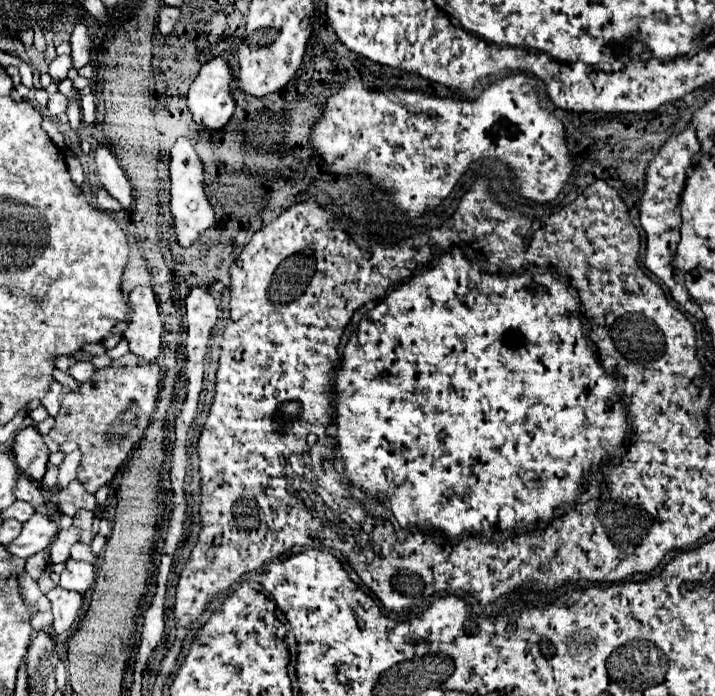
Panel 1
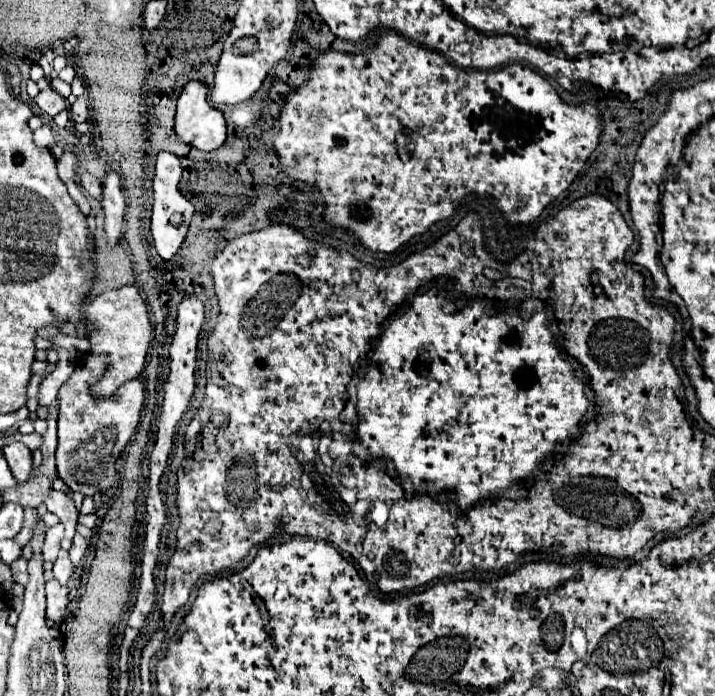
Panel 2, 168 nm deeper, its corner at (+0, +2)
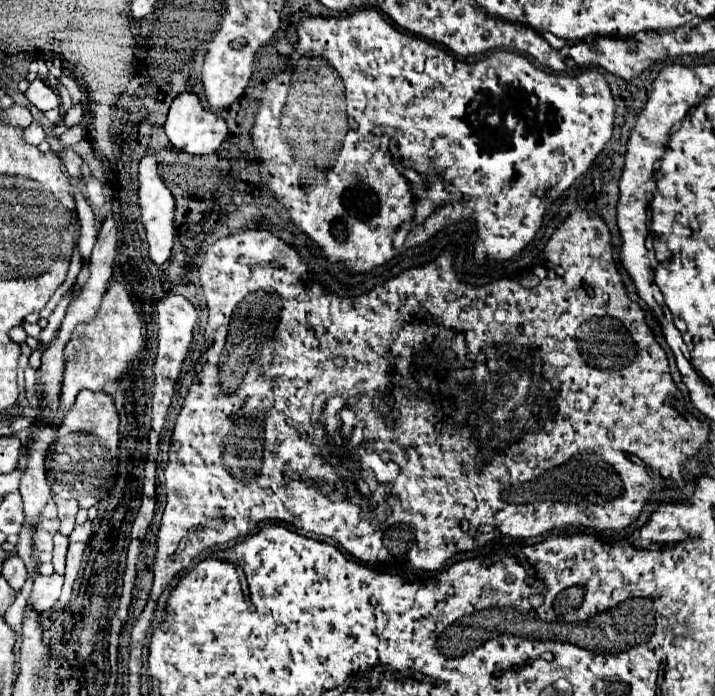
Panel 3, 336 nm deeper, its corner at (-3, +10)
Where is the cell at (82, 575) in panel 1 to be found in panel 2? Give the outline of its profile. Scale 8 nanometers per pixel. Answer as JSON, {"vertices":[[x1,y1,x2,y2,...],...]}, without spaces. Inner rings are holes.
{"vertices":[[65,550,59,552,59,556,55,560,55,566,53,566,53,574,63,586,67,586,69,578,73,576,73,562,69,560,69,552,65,552]]}

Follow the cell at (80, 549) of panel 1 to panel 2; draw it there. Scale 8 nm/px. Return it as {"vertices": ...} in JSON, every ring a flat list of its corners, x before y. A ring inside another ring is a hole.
{"vertices":[[53,490,47,498,45,498,45,506,49,512,57,514,61,524,65,526,65,536,61,540,61,548,69,550,73,536,75,536,75,526,77,526,77,508,75,508,75,500,73,500,73,492,71,490]]}

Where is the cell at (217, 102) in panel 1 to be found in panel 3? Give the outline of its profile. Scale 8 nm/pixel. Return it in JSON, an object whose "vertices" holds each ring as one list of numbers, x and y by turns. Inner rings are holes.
{"vertices":[[184,92,178,98,174,98,164,130,166,130,166,136,176,150,188,152,192,156,214,154,218,150,218,146,222,144,222,140,226,138,226,134,228,134,226,122,222,118,218,118,216,114,204,110,202,104,200,104,200,98,192,92]]}

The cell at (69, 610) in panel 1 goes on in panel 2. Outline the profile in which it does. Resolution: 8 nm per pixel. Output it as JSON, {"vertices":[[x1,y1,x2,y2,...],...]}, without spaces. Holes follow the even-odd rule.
{"vertices":[[49,580,45,584,45,592,47,592,47,618,53,622,61,622,67,606,69,606,67,588,55,580]]}

